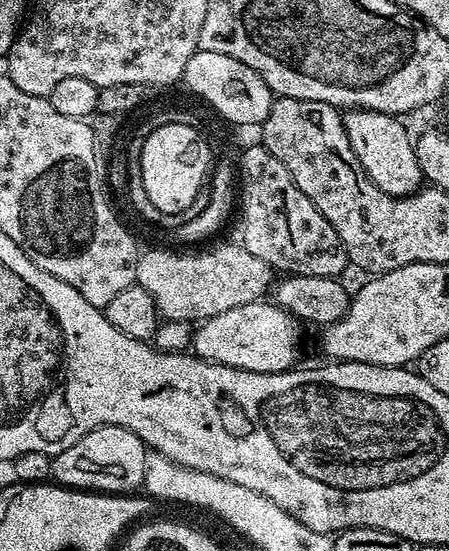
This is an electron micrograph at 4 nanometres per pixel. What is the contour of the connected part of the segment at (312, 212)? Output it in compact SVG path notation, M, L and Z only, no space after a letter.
M260 144L249 146L239 154L239 212L241 208L241 235L239 241L259 260L267 260L267 264L273 266L274 271L288 276L298 274L299 276L327 276L328 278L340 279L345 266L350 265L347 252L331 224L327 224L327 216L299 192L295 180L291 180L291 172L283 168L271 152Z

